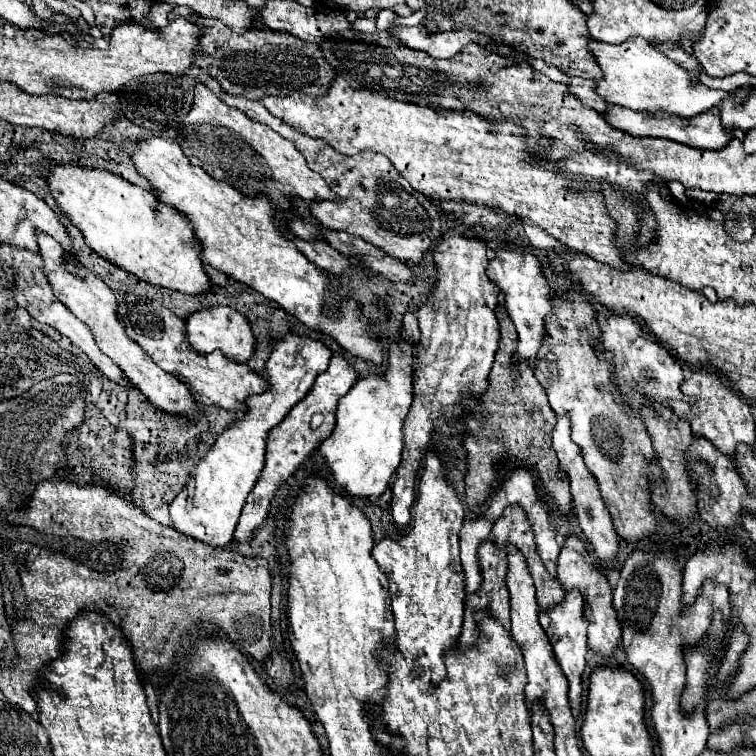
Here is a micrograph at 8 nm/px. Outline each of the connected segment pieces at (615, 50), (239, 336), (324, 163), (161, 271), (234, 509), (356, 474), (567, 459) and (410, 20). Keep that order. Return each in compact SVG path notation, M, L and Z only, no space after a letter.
M628 38L618 46L588 40L588 46L604 74L602 78L594 80L594 90L610 104L618 104L630 110L670 112L682 118L692 118L700 112L714 108L718 102L722 102L728 96L728 92L710 90L702 82L692 84L684 68L680 68L664 54L660 54L644 38Z
M216 306L216 308L206 308L206 310L198 310L194 314L190 314L190 318L186 320L186 334L190 344L202 352L202 354L210 354L212 350L222 350L228 358L236 360L236 362L248 362L250 356L254 354L254 332L246 320L246 316L234 308L228 306Z
M222 96L222 102L228 106L234 106L238 110L246 110L246 114L252 120L258 120L262 124L268 124L272 130L276 130L280 136L288 136L296 144L296 148L304 154L308 166L322 174L322 178L328 180L330 188L342 198L342 202L314 202L310 206L312 214L322 222L324 228L336 230L336 232L348 232L352 236L358 236L376 248L380 248L384 254L398 258L402 262L420 264L424 256L430 252L430 246L436 244L436 240L442 236L442 224L440 224L440 212L438 208L418 190L414 190L390 164L390 160L382 154L356 154L356 156L344 156L338 154L332 146L328 146L322 140L312 140L306 134L294 130L274 114L270 114L262 102L238 98L238 96Z
M48 166L48 186L62 212L76 224L86 244L108 262L128 270L144 282L184 292L204 294L212 290L204 270L202 242L186 214L160 202L150 190L134 186L106 170L78 166Z
M294 334L290 338L284 338L274 348L274 354L270 356L266 368L270 390L264 394L254 394L246 400L248 414L242 420L236 420L226 432L218 436L212 450L202 458L198 466L192 468L184 490L170 502L170 520L176 530L210 546L224 548L230 544L242 506L264 468L268 432L280 424L292 406L296 406L308 394L316 376L326 370L330 358L332 354L326 344L312 338L298 338Z
M400 338L390 344L388 370L384 378L360 378L338 402L336 426L332 434L320 442L318 452L326 460L338 488L358 498L378 498L402 460L404 420L412 404L412 346Z
M560 416L554 424L554 432L552 432L552 448L556 450L556 456L560 460L560 468L562 472L568 474L568 482L570 482L570 492L572 492L572 500L574 500L574 512L578 518L578 524L582 528L582 532L586 534L594 554L598 556L600 562L612 564L616 562L618 556L618 534L614 530L612 524L612 516L608 512L608 506L604 502L604 498L600 498L600 490L598 490L598 482L592 478L592 474L588 472L588 468L584 466L584 454L580 450L580 446L576 446L570 438L570 418L568 416Z
M419 10L414 12L409 17L398 17L396 18L392 23L392 26L417 26L418 24L421 24L427 16L426 10Z

